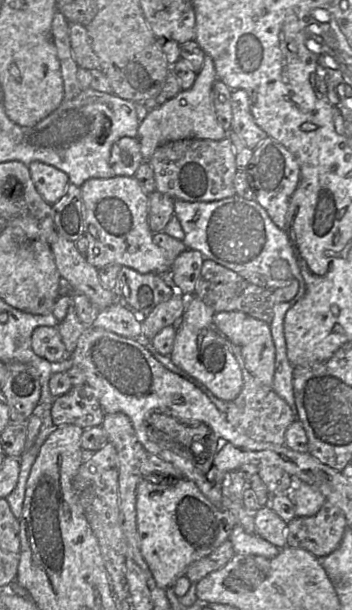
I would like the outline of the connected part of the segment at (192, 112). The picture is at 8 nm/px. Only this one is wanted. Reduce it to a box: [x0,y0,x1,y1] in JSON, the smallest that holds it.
[138,55,227,160]

